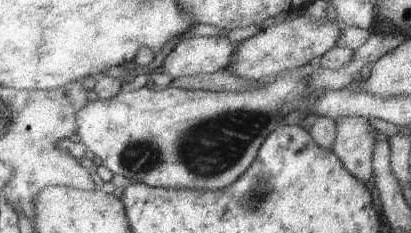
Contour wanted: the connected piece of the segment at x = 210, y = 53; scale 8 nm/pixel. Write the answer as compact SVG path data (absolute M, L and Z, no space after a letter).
M190 37L179 41L162 62L163 72L177 77L227 69L237 43L227 37Z

